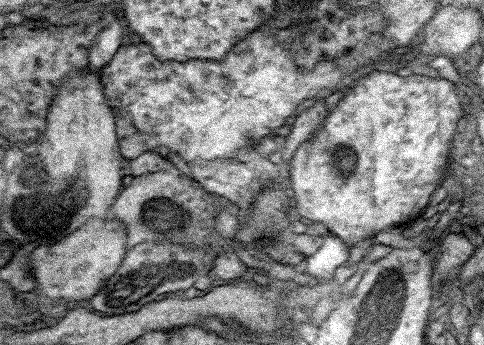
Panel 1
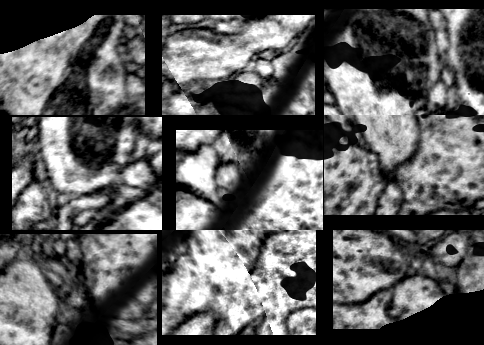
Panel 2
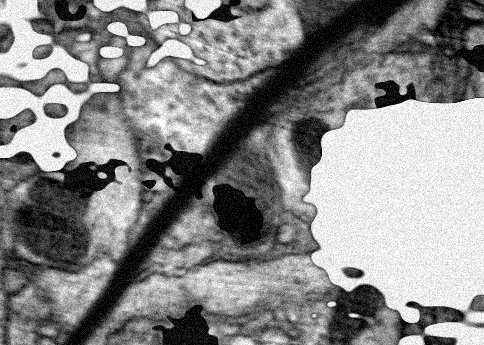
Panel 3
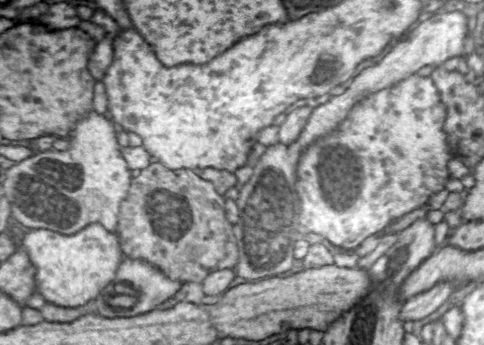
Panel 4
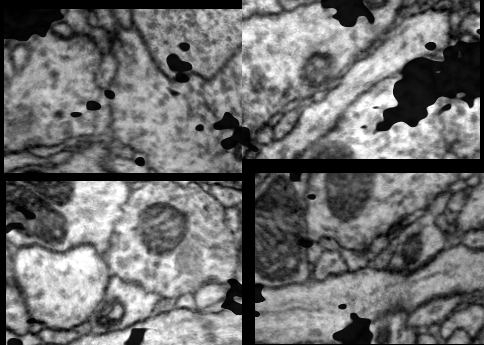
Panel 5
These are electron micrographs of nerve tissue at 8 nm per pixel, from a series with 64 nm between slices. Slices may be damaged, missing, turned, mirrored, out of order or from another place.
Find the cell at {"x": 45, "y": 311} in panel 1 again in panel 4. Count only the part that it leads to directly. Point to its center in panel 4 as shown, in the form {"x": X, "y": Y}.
{"x": 52, "y": 314}

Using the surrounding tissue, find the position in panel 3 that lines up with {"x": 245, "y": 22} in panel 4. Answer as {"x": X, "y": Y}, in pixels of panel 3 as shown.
{"x": 269, "y": 55}

